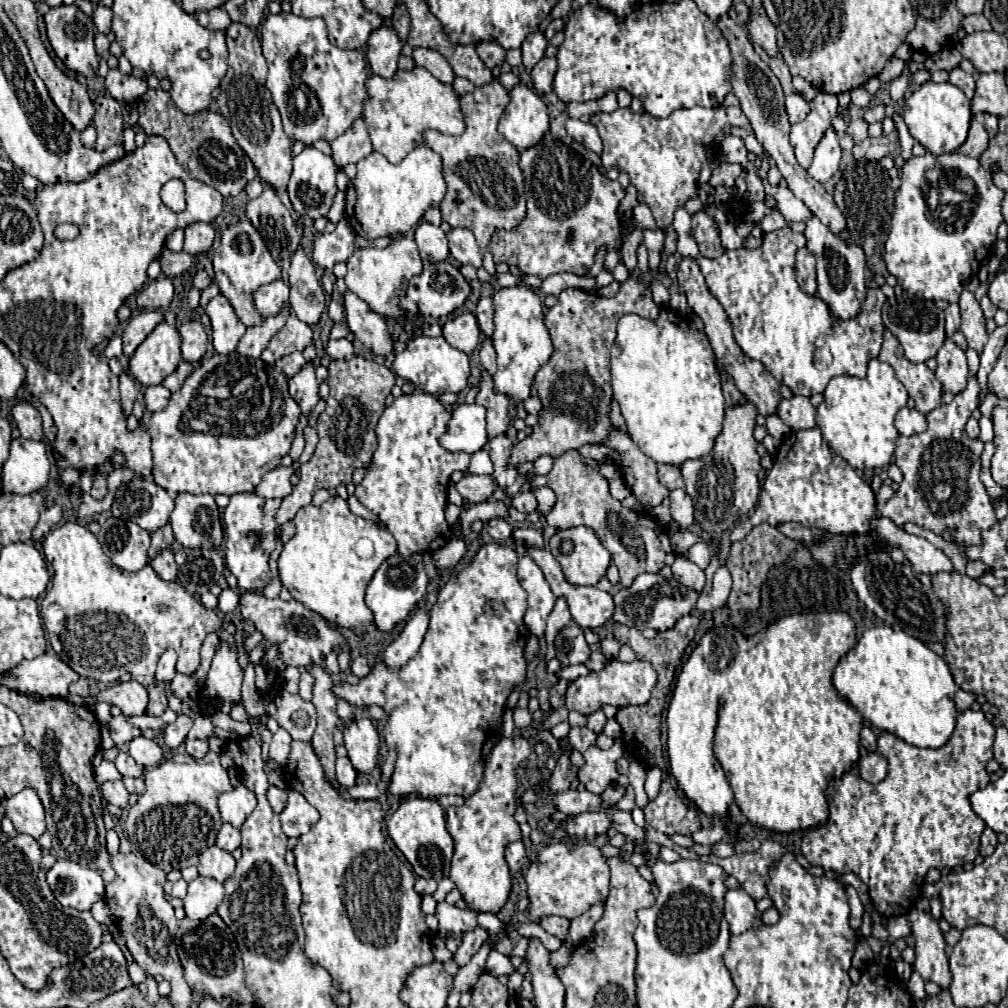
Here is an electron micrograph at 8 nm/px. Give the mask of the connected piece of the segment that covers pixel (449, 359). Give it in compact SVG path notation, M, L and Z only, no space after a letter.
M418 336L412 338L406 348L396 354L394 358L394 372L400 378L412 380L416 386L420 386L424 392L432 394L432 396L440 396L444 392L462 392L468 384L468 376L470 376L470 360L468 354L452 348L444 336L438 338L426 338L426 336Z

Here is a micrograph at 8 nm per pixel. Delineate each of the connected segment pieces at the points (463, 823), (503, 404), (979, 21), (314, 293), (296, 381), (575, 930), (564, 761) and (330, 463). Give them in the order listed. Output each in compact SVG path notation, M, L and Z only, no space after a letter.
M500 738L484 768L480 788L466 798L462 806L446 808L446 830L454 838L454 856L450 878L456 882L462 898L474 910L498 912L512 888L510 872L504 860L504 848L520 840L520 828L514 820L516 810L516 766L530 754L530 744L524 738Z
M482 370L478 388L480 390L476 394L476 404L488 410L488 436L494 438L496 434L504 434L510 426L510 416L508 416L510 398L494 390L492 376L486 370Z
M974 14L974 16L964 16L962 28L970 34L970 32L978 32L978 30L992 30L988 18L984 14Z
M300 244L292 256L288 270L290 276L290 306L292 312L306 324L316 324L326 308L324 288L314 274L314 262L306 248Z
M306 364L296 376L292 376L288 380L290 386L290 396L296 400L296 404L300 406L302 414L310 416L312 408L318 404L320 394L318 394L318 380L314 376L314 366Z
M598 902L588 912L584 912L580 918L570 920L570 928L568 928L566 942L572 944L572 946L578 946L584 938L588 938L588 934L592 932L592 926L602 918L602 912L604 912L602 902Z
M560 740L560 744L566 744L566 752L560 756L550 780L548 780L548 792L550 794L556 794L556 792L566 792L570 788L570 780L574 780L574 770L572 770L572 764L570 764L570 758L568 758L568 742L566 740Z
M354 356L348 362L332 360L328 366L328 386L330 398L326 410L318 416L318 446L310 462L300 468L300 482L292 490L290 496L282 500L282 506L276 514L276 522L282 526L292 520L294 514L312 502L312 496L320 488L338 488L340 484L350 484L356 468L366 468L372 462L372 454L378 446L376 440L376 424L380 414L384 412L384 400L394 386L394 374L384 364L374 360L364 360L362 356Z

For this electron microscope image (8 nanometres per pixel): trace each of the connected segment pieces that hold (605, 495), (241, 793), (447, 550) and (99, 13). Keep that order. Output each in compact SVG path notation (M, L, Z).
M568 450L554 460L554 468L546 476L532 478L532 486L550 486L556 492L556 504L546 516L548 526L564 530L576 526L590 526L604 548L612 554L612 562L620 570L620 586L628 588L644 572L660 572L662 566L674 560L668 530L650 514L638 514L622 508L608 492L608 480L598 472L596 462L584 460L576 450Z
M238 784L232 792L220 794L218 808L224 822L232 822L232 826L240 828L256 808L256 796L244 784Z
M452 538L446 546L432 552L436 568L454 568L462 560L466 550L468 550L468 544L462 538Z
M96 6L96 10L94 10L94 14L92 14L92 20L94 20L94 24L96 24L96 28L98 28L98 32L102 32L102 34L108 34L110 32L110 20L112 18L112 12L110 12L110 8L106 8L106 6Z

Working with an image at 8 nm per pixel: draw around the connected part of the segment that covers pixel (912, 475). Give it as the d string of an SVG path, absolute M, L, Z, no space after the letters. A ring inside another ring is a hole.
M970 376L968 386L960 394L956 394L950 404L942 404L930 414L926 414L926 420L928 420L926 432L910 436L910 438L898 436L894 462L902 470L904 480L900 484L900 490L882 506L880 514L884 518L890 518L896 526L902 526L904 522L914 522L948 540L980 542L980 530L992 526L992 522L996 522L996 516L994 516L994 506L986 492L986 486L980 480L980 454L984 450L984 442L968 440L964 430L968 418L978 408L978 404L980 404L980 382L976 376ZM944 528L954 528L954 532L944 534Z

